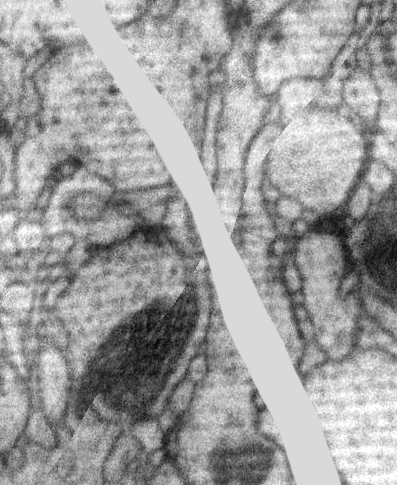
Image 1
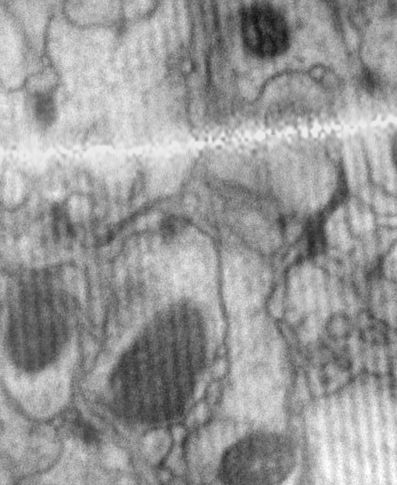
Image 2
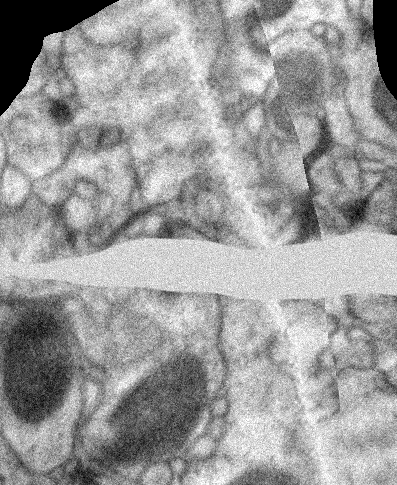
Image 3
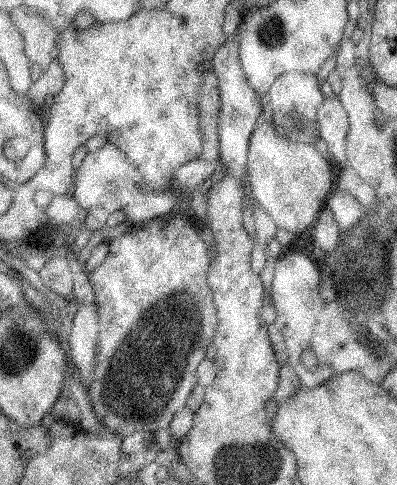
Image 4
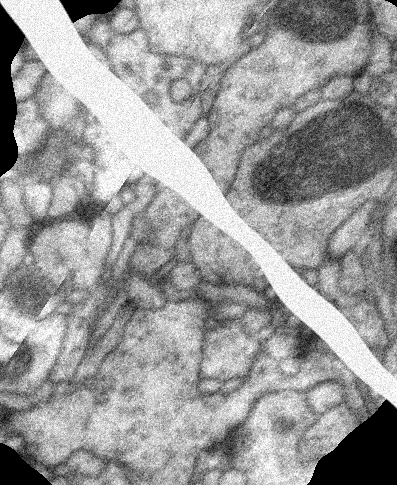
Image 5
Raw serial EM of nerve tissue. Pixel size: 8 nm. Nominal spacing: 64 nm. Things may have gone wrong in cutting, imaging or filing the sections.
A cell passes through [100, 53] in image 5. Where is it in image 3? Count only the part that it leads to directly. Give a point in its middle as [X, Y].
[374, 302]

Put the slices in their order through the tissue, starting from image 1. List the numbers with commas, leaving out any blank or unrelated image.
1, 4, 5, 2, 3

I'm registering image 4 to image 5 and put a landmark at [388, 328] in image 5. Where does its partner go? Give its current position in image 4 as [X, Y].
[0, 261]

